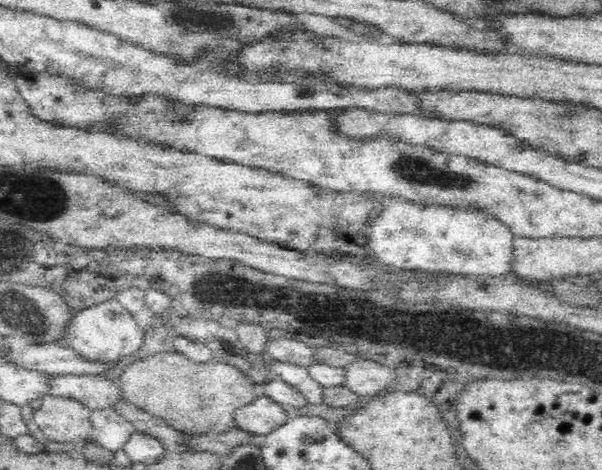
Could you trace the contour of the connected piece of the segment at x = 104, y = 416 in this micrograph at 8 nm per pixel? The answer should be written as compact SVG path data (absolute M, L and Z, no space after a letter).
M115 408L92 410L93 432L91 441L111 451L123 449L137 428L129 418L123 417Z

